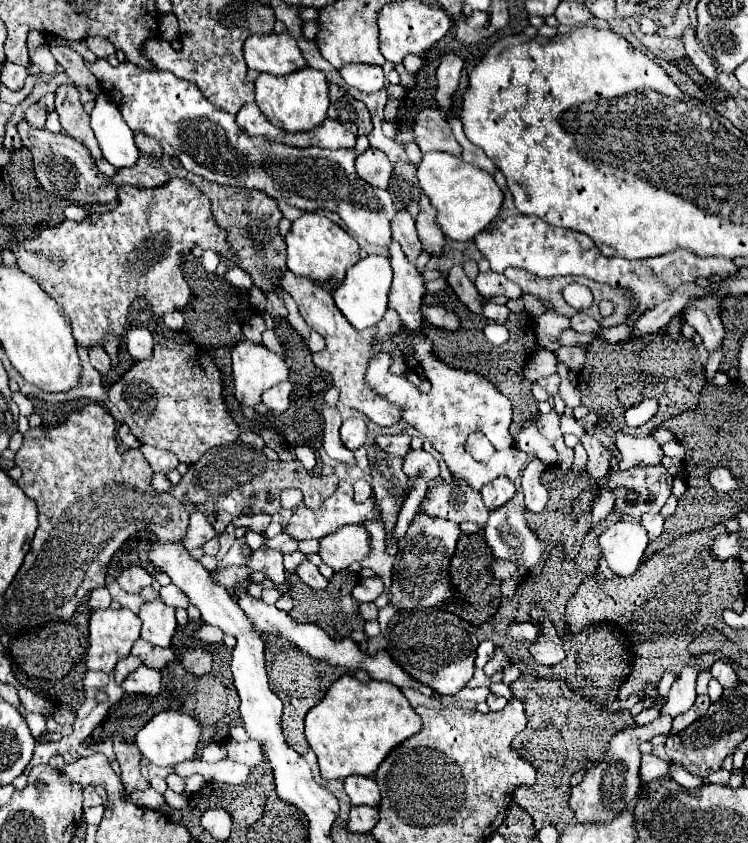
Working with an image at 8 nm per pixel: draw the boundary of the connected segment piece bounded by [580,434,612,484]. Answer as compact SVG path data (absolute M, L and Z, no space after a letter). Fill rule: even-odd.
M586 434L580 442L584 444L584 448L586 448L586 452L588 452L588 466L586 466L586 472L596 480L596 484L602 484L604 474L608 472L608 464L610 464L612 454L610 454L596 438L592 438L590 434ZM586 440L588 440L588 444L592 444L592 446L586 448Z

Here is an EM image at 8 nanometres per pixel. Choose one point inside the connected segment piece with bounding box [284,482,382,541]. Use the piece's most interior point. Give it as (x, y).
(341, 508)

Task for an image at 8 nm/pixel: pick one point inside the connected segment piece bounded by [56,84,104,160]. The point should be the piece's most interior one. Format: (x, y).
(75, 121)

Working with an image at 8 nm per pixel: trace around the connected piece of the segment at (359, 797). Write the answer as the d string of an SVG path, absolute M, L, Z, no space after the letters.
M350 776L344 780L344 788L354 806L358 806L358 804L378 806L380 804L380 788L374 778Z

